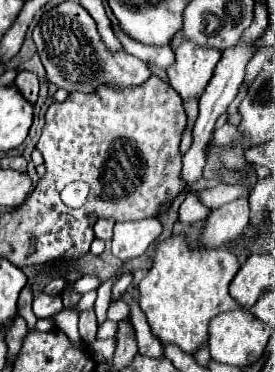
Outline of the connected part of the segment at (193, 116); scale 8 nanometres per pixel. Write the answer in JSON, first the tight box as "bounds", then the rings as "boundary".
{"bounds":[183,98,199,128],"boundary":[[[199,98],[183,101],[183,107],[187,114],[187,125],[191,128],[193,128],[198,116],[198,101]]]}

